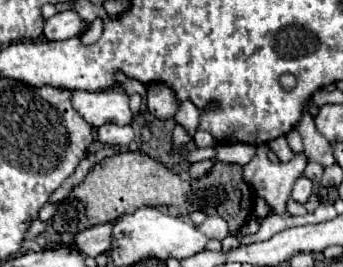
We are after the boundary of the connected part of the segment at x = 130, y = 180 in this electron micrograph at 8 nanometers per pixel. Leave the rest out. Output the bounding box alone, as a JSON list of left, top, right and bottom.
[53,150,257,236]

